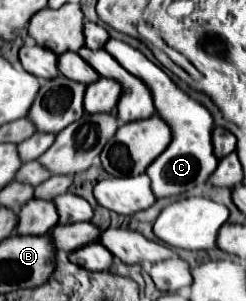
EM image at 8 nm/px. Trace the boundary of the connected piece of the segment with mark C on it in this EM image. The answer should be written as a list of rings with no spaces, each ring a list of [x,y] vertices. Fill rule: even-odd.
[[[109,40],[103,48],[109,50],[109,54],[113,54],[113,58],[117,58],[121,66],[125,66],[125,70],[129,70],[131,74],[137,74],[137,78],[141,78],[153,90],[155,112],[157,116],[165,118],[165,122],[171,128],[171,134],[173,134],[171,144],[145,172],[151,178],[151,190],[155,198],[177,196],[195,188],[197,184],[203,184],[217,168],[217,158],[213,154],[213,144],[211,144],[213,118],[209,110],[201,106],[199,102],[195,102],[193,98],[189,98],[157,64],[147,60],[139,50],[131,48],[129,44],[121,40]]]

